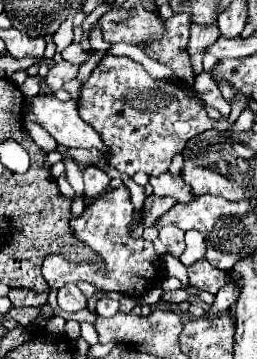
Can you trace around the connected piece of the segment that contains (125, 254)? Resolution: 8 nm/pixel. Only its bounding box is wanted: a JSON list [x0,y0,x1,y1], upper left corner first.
[43,186,159,296]

